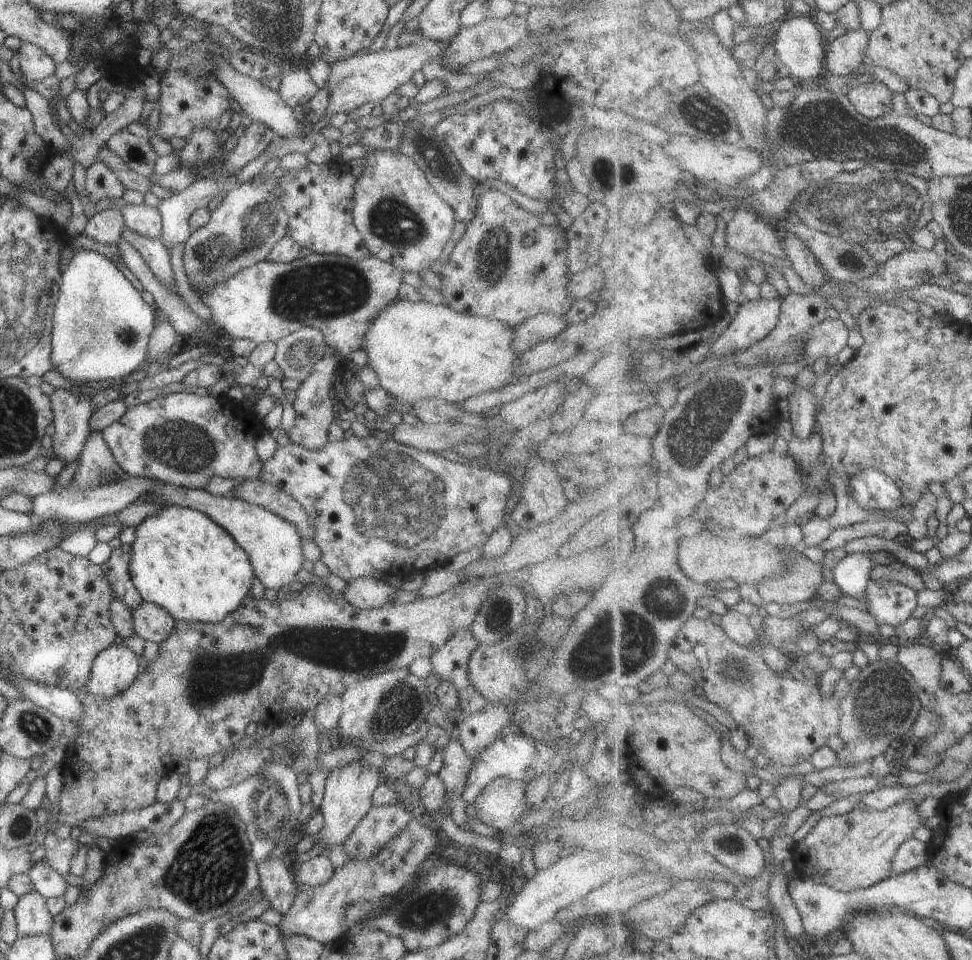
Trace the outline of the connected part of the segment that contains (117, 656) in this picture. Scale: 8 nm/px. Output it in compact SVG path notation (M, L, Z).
M112 644L96 656L88 683L81 690L98 698L124 692L139 674L139 651L134 646Z

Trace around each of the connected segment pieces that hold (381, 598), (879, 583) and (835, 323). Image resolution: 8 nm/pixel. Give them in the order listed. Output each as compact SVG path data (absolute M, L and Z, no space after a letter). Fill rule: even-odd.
M355 576L354 580L347 582L343 596L355 608L372 610L392 603L400 591L382 578Z
M884 579L872 580L868 586L867 603L870 605L869 611L878 625L887 624L896 628L914 618L912 614L918 608L918 590L913 590L906 584L894 584Z
M840 318L824 320L814 326L806 342L806 356L816 359L822 357L838 357L842 350L848 348L850 330Z

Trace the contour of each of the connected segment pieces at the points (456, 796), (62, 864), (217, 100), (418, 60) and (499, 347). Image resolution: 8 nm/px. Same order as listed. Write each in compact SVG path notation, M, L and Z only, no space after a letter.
M456 737L449 738L448 744L441 750L444 765L437 776L446 784L447 798L450 800L450 814L459 827L473 832L468 826L466 810L468 804L462 798L462 792L466 787L467 775L471 769L468 754L464 752L461 743Z
M50 830L44 842L31 853L32 866L40 860L46 860L59 874L66 875L70 873L71 860L78 855L76 852L80 847L84 847L84 844L80 844L78 840L71 837L60 840L56 832Z
M186 68L166 70L160 77L160 120L155 130L163 140L170 138L187 139L196 128L210 128L213 132L226 131L233 110L230 99L234 99L230 90L216 80L212 73L206 73L198 79L190 79Z
M423 38L410 45L398 45L394 50L382 49L378 52L361 52L342 61L330 62L331 71L327 85L331 91L323 122L337 113L348 114L370 101L380 103L401 85L410 81L426 62L442 57L447 44L447 42L436 42L436 40Z
M400 298L370 322L363 350L368 355L368 365L378 375L380 387L392 397L413 404L421 399L462 403L468 397L499 391L521 379L516 370L522 353L512 348L514 332L514 327L500 320L460 313L439 301L410 302Z

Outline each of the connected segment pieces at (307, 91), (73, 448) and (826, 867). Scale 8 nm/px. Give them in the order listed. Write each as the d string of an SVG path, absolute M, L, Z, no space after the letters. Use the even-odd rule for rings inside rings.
M298 68L282 77L279 94L285 104L294 108L306 105L318 90L309 72L304 68Z
M54 388L50 396L54 410L52 455L62 458L66 465L79 459L89 436L88 420L92 418L92 397L81 392Z
M908 800L886 811L857 807L842 816L823 817L791 854L796 878L832 885L843 892L868 889L890 879L900 848L923 826L918 805Z

